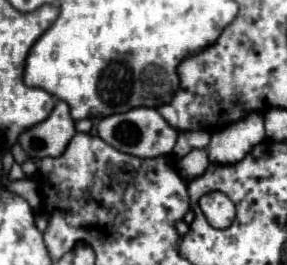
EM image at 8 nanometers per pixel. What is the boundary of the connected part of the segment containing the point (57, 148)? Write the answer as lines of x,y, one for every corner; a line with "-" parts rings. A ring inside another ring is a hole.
58,101
48,119
26,129
18,137
18,143
30,157
40,161
44,157
62,155
74,133
76,129
74,119
70,117
70,109
64,101

